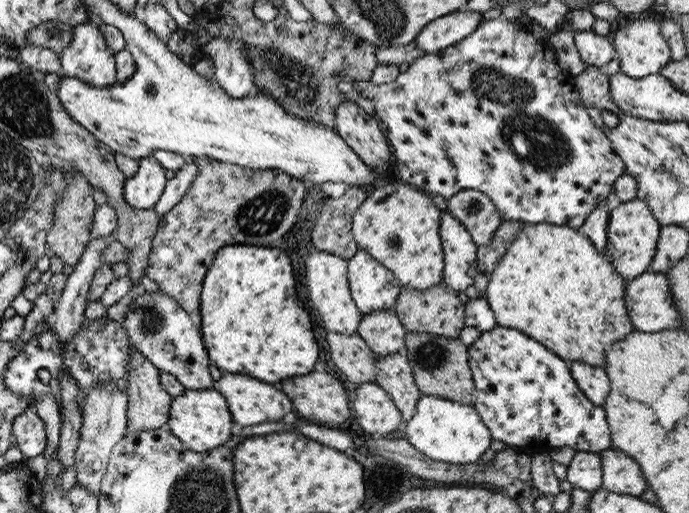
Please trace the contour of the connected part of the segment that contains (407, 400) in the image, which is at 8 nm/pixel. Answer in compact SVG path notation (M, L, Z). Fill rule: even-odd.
M402 352L375 357L374 382L390 396L405 422L414 415L415 403L421 395L415 386L408 360Z

